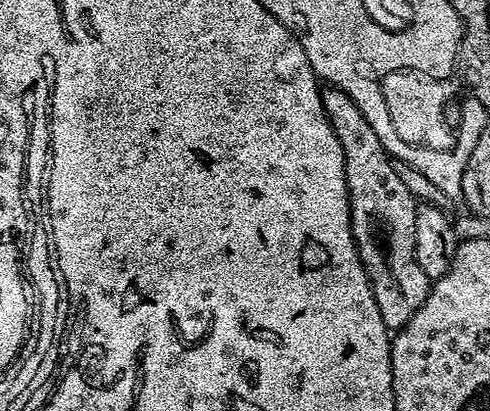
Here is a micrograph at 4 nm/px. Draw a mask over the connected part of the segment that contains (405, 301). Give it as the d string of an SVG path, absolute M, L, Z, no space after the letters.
M325 88L321 100L327 120L343 148L347 192L349 193L349 219L351 232L357 242L357 255L371 284L379 316L391 332L402 330L419 312L427 300L431 280L415 260L415 212L419 202L391 168L391 155L385 151L371 124L363 120L363 112L342 90Z

